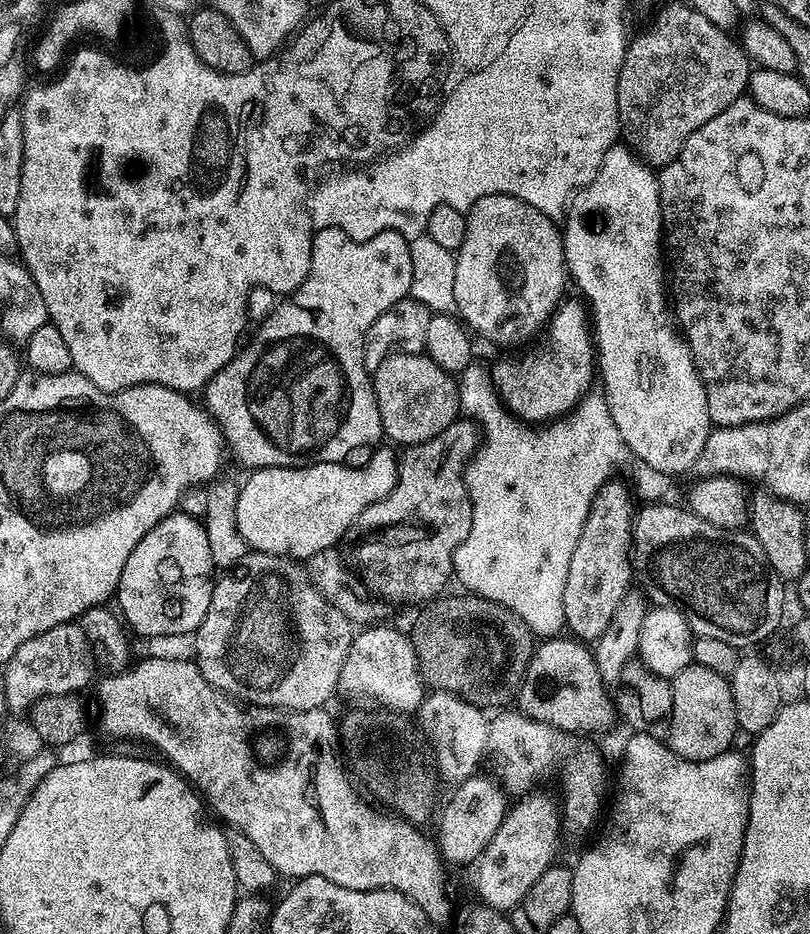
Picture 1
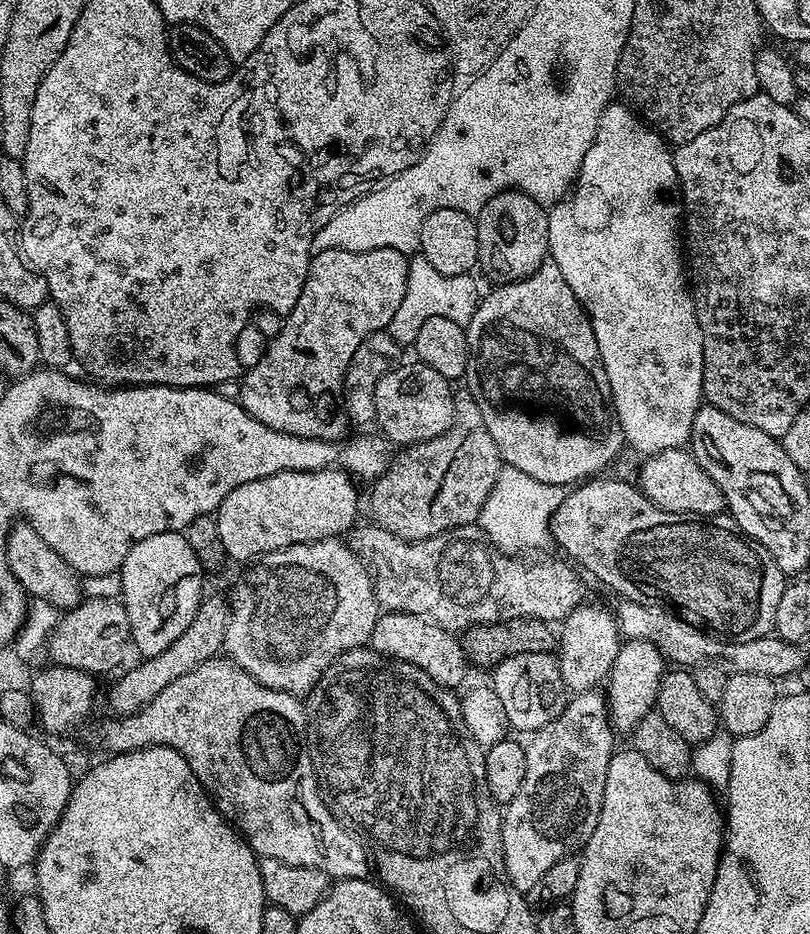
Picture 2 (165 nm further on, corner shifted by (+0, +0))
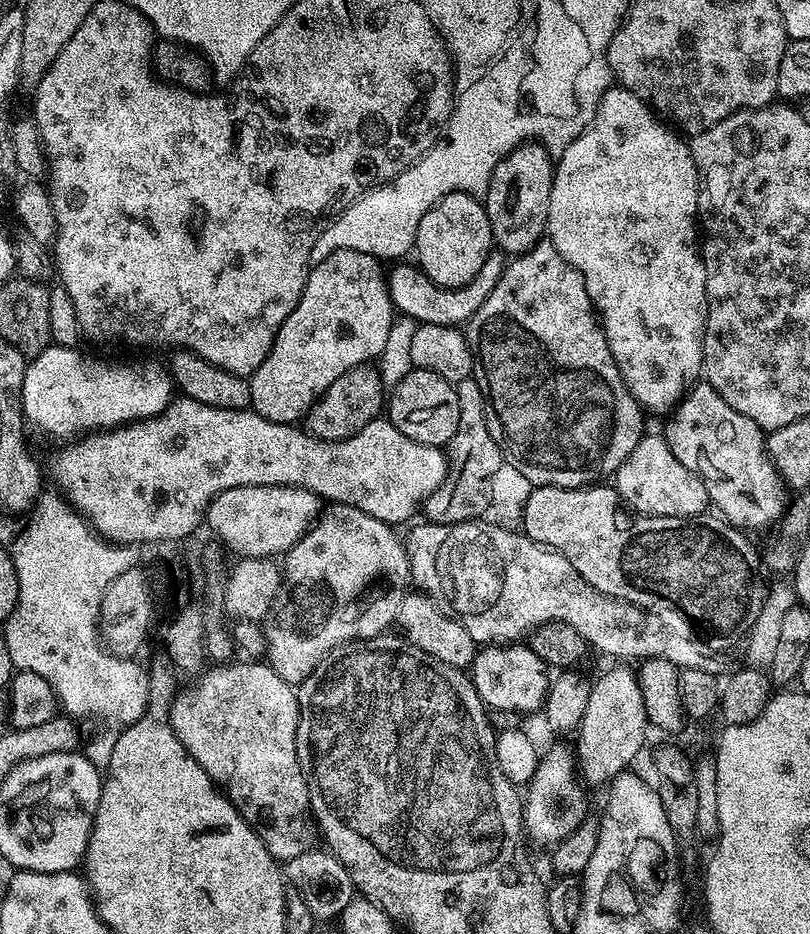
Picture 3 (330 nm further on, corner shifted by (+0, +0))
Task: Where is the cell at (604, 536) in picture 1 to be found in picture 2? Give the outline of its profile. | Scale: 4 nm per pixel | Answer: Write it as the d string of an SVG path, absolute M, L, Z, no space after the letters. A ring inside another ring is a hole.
M581 602L558 628L558 659L562 682L569 693L590 692L607 681L622 643L613 609Z

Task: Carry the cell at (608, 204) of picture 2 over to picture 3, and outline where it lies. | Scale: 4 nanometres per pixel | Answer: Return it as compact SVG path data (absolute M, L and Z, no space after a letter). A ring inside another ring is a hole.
M609 86L598 102L596 117L579 138L570 142L570 146L566 146L563 152L559 153L552 173L547 239L552 241L558 254L562 254L562 258L566 258L566 262L570 262L570 266L574 266L582 274L586 282L586 290L592 299L592 306L596 309L598 319L606 334L610 354L614 354L614 362L620 368L620 373L624 375L632 396L640 403L640 407L649 413L664 411L667 413L675 409L686 391L686 385L701 375L704 366L704 327L708 317L708 299L706 298L706 266L701 245L698 243L702 185L689 141L683 138L685 139L679 131L673 130L657 113L653 112L645 100L638 98L625 88Z

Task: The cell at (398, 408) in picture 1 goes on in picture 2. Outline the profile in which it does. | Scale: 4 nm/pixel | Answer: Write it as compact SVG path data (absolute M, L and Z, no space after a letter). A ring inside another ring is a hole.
M411 363L393 366L374 390L375 427L380 427L383 439L393 445L411 446L438 438L456 418L454 388L449 380L442 378L438 370L430 370L430 366Z

